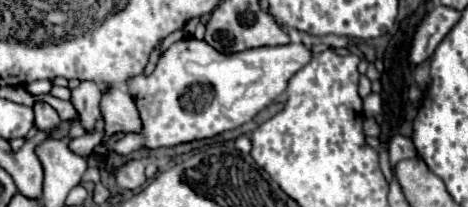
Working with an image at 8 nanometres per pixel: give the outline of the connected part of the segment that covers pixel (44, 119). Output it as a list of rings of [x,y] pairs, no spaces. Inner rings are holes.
[[[38,101],[38,103],[34,103],[32,109],[34,109],[34,117],[36,117],[36,127],[38,129],[44,129],[44,131],[52,133],[58,127],[60,117],[48,103],[40,103]]]

